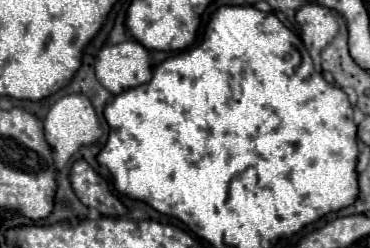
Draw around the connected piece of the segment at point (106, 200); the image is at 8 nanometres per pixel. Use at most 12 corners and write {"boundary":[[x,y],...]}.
{"boundary":[[85,162],[71,168],[77,198],[101,216],[123,218],[127,206]]}

